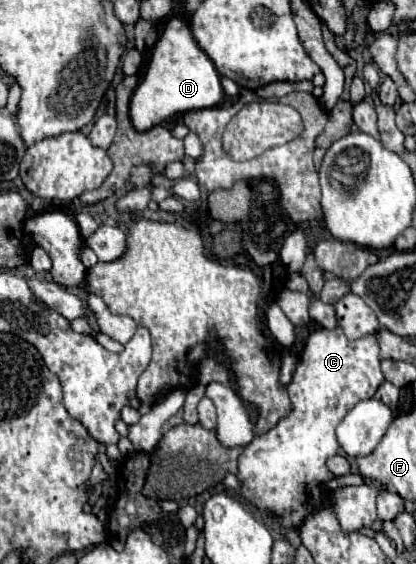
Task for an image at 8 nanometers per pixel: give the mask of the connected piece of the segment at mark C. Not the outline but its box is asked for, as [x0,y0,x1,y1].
[237,327,385,533]

